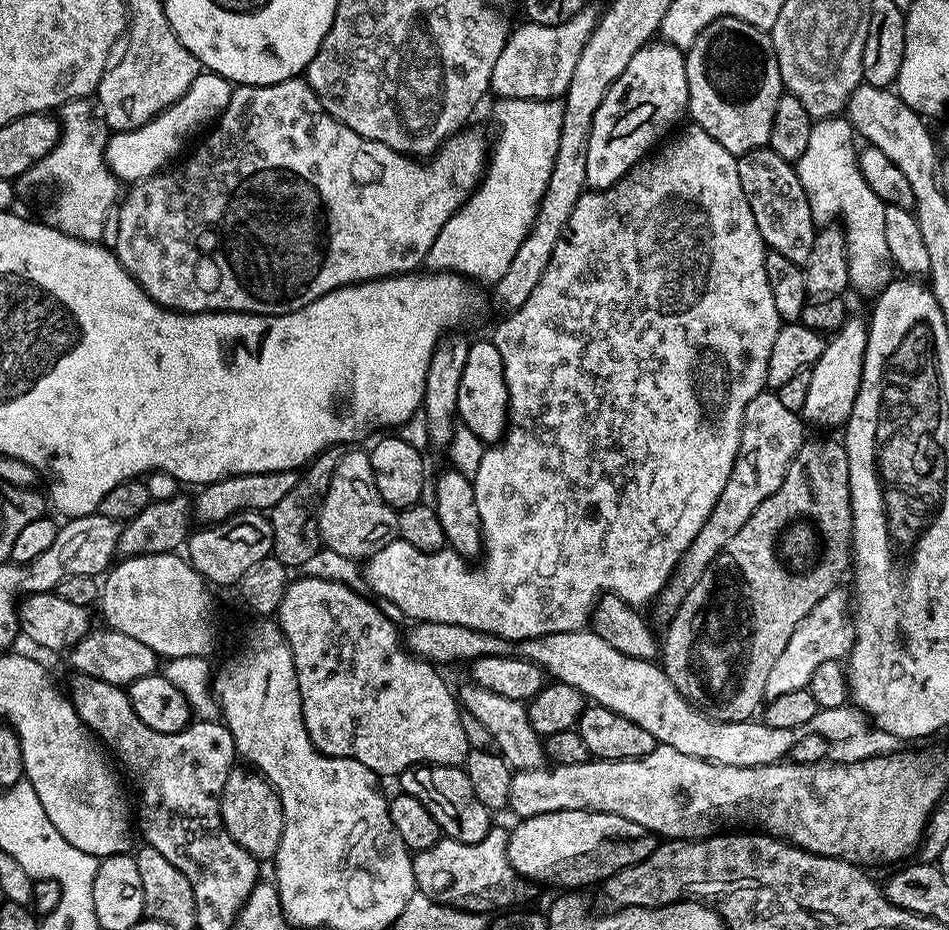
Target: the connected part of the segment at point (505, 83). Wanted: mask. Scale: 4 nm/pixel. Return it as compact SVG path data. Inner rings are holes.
M595 7L583 8L574 14L572 20L562 22L558 26L542 26L524 22L521 28L511 29L508 41L502 46L502 54L498 54L498 62L494 62L491 91L497 92L497 97L506 100L554 100L563 97L570 86L570 78L574 78L574 66L578 66L578 54L586 46L590 34L595 30L598 21L598 12Z

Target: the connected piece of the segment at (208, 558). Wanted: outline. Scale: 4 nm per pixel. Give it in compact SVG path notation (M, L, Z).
M239 512L217 524L200 526L186 541L186 559L199 576L209 585L239 585L242 574L249 566L272 555L272 521L263 512Z

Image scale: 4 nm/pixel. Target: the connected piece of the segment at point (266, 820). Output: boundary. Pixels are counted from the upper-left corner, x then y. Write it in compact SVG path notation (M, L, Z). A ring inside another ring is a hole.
M236 766L228 773L220 795L220 817L230 838L234 838L242 850L246 850L257 862L271 861L284 829L282 802L269 780L259 772L245 768Z

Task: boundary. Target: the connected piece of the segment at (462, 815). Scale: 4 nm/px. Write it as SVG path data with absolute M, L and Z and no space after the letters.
M411 764L409 768L401 770L398 783L400 783L399 791L418 798L418 802L422 802L422 806L426 806L430 814L434 814L434 822L438 822L441 833L447 839L467 844L482 842L482 838L486 838L488 831L494 826L493 813L486 806L482 806L482 802L478 802L478 797L474 794L474 786L470 786L470 778L464 773L463 767L451 764Z

